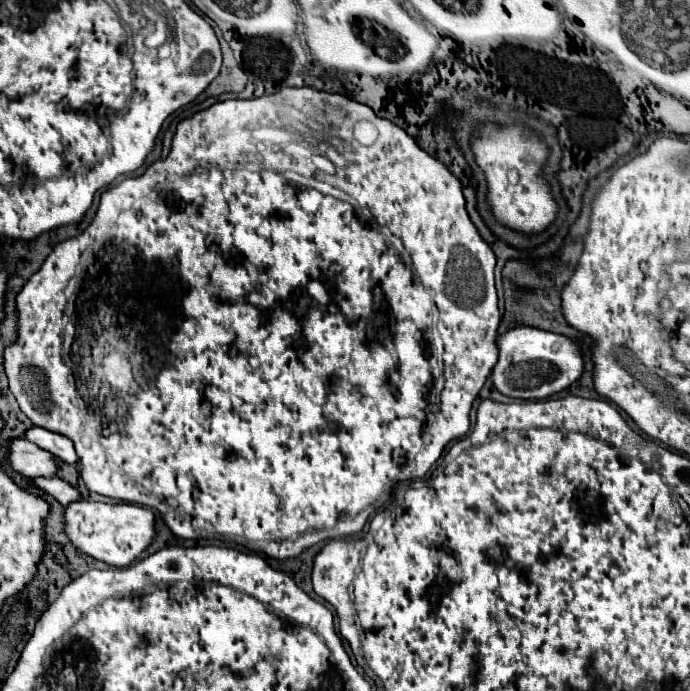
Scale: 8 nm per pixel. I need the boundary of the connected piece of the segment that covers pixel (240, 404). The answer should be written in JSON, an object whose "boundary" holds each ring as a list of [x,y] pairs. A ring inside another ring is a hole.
{"boundary":[[[285,87],[275,95],[251,101],[219,101],[183,119],[177,125],[167,159],[149,165],[141,177],[125,179],[117,187],[107,189],[101,195],[101,205],[91,227],[83,235],[55,245],[41,269],[19,291],[15,307],[19,313],[17,339],[5,345],[3,365],[11,393],[33,425],[61,433],[75,443],[79,479],[83,479],[89,491],[159,511],[163,523],[177,537],[215,537],[247,545],[273,559],[291,559],[321,541],[361,533],[367,517],[391,497],[397,481],[423,477],[449,441],[465,437],[473,399],[485,383],[483,377],[489,377],[499,357],[497,331],[501,313],[497,307],[494,270],[495,255],[465,211],[461,183],[457,177],[451,177],[443,163],[419,149],[401,127],[377,117],[363,103],[311,87]],[[361,119],[371,121],[379,131],[373,145],[361,145],[353,137],[353,127]],[[334,137],[345,143],[341,153],[347,161],[345,169],[336,167],[324,154],[326,143],[322,139]],[[125,211],[127,225],[121,221]],[[311,313],[315,321],[307,321]],[[434,333],[439,336],[441,333],[439,341],[445,345],[445,353],[439,354],[441,351],[435,347]]]}

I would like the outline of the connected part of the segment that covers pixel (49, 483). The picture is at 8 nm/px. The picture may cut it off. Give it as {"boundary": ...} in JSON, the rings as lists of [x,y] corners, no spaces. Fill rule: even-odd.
{"boundary":[[[37,477],[37,479],[33,479],[33,483],[41,491],[49,493],[51,497],[55,497],[61,505],[67,505],[69,501],[77,501],[79,499],[79,491],[75,487],[71,487],[67,481],[59,479],[59,477]]]}

